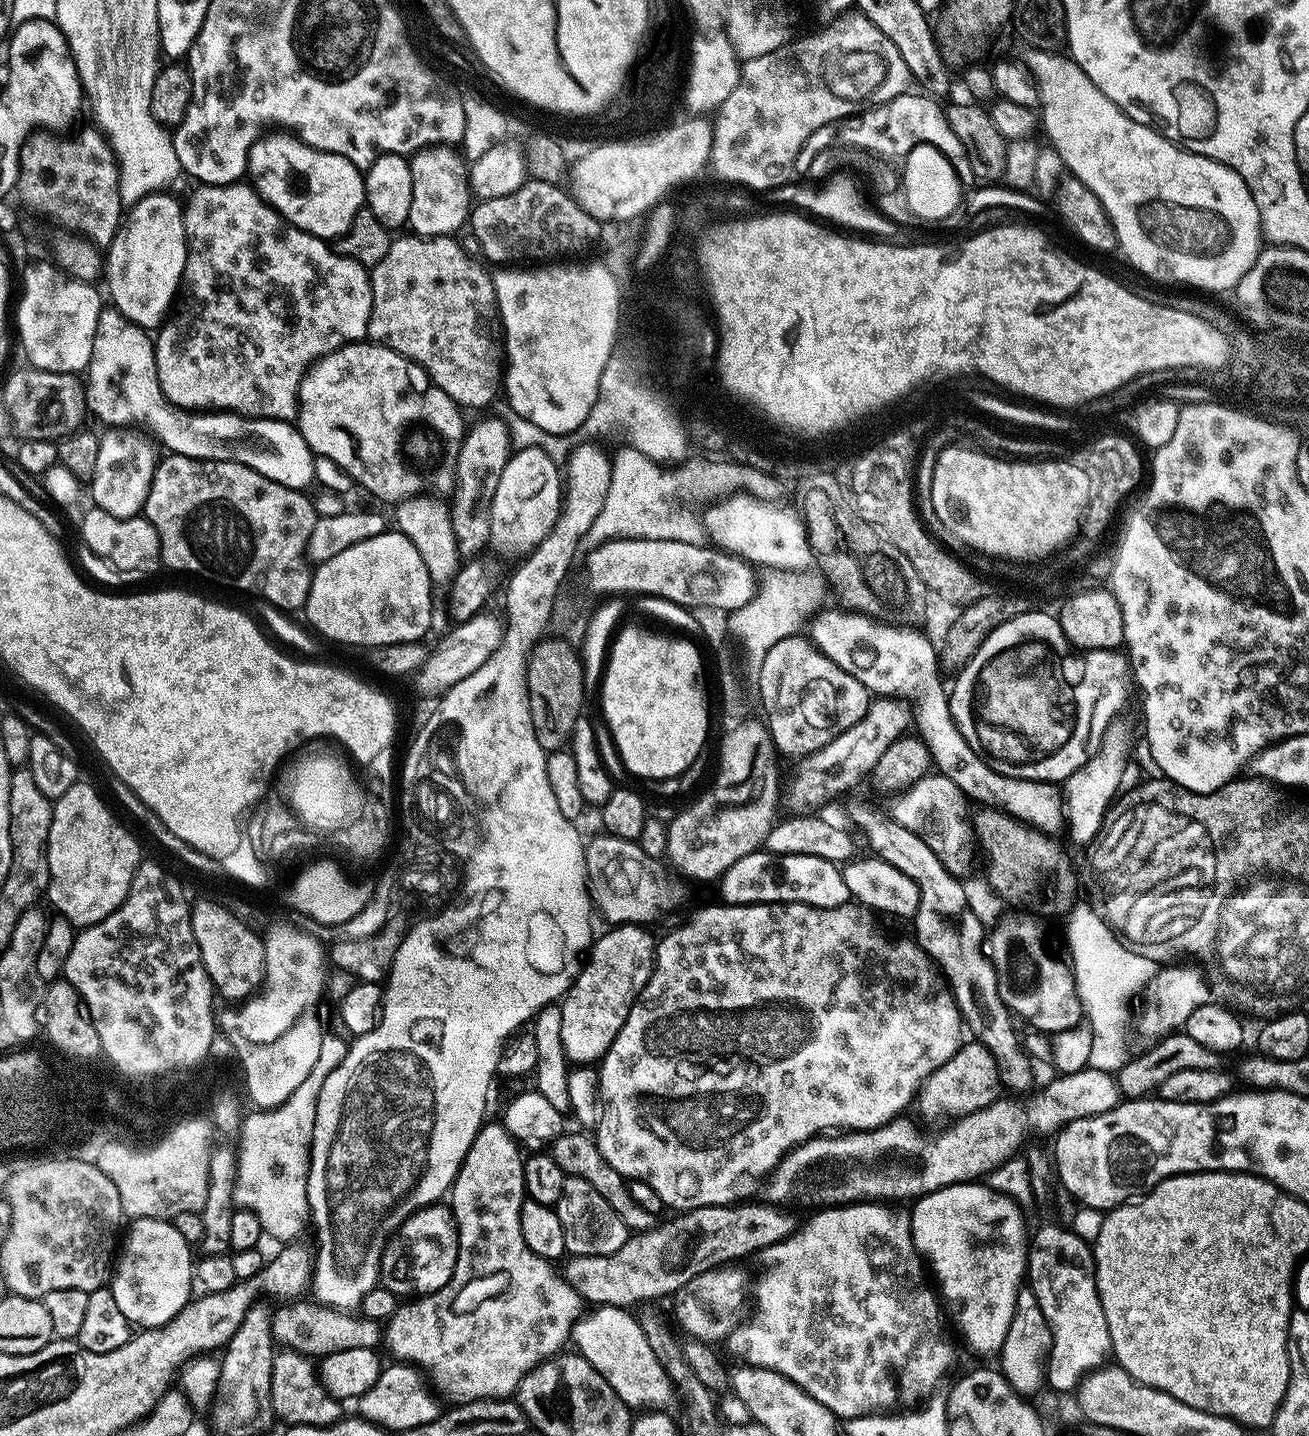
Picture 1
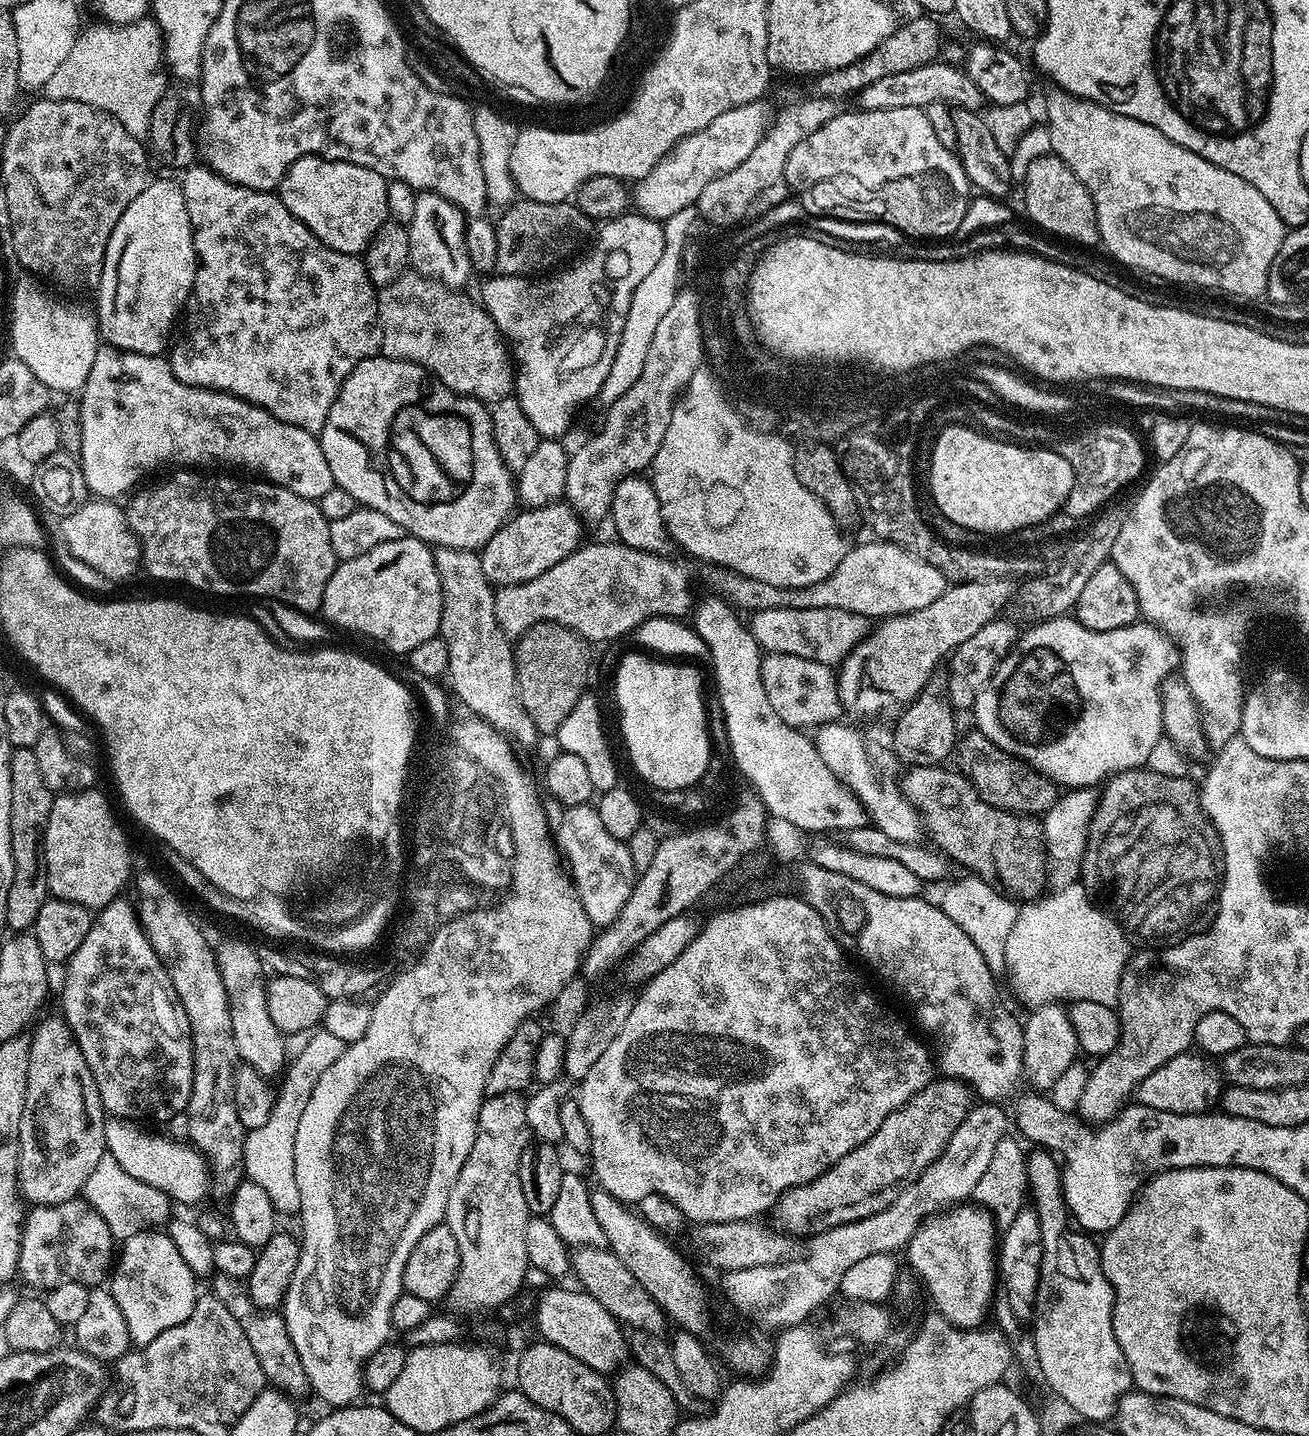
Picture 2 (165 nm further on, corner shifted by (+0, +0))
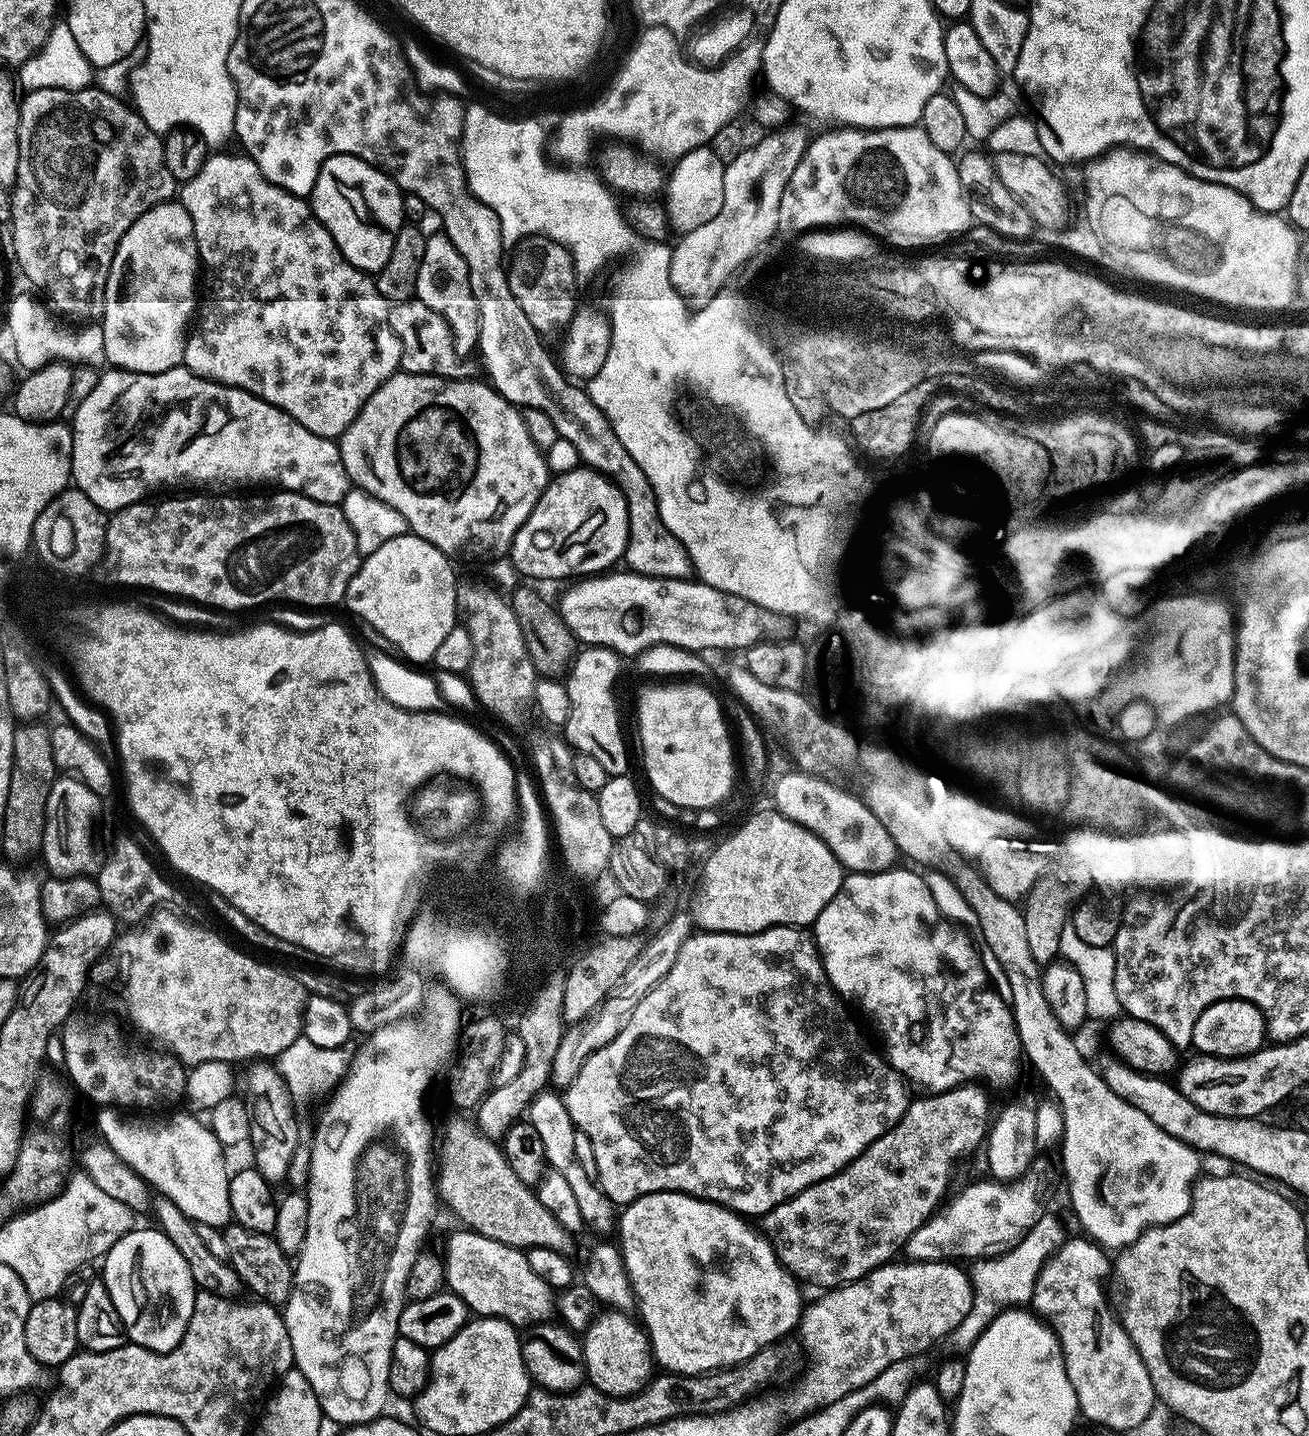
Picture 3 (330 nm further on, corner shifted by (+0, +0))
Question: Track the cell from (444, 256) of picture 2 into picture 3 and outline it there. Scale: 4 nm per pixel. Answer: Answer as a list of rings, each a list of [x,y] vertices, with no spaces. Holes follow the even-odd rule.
[[[443,234],[437,236],[429,235],[424,241],[422,250],[422,262],[418,266],[418,278],[416,279],[415,299],[422,301],[430,310],[434,310],[450,326],[452,331],[452,341],[456,346],[456,351],[467,356],[468,353],[475,353],[480,343],[480,319],[478,318],[478,302],[470,290],[470,274],[466,270],[466,262],[458,250],[454,250],[454,242]]]

